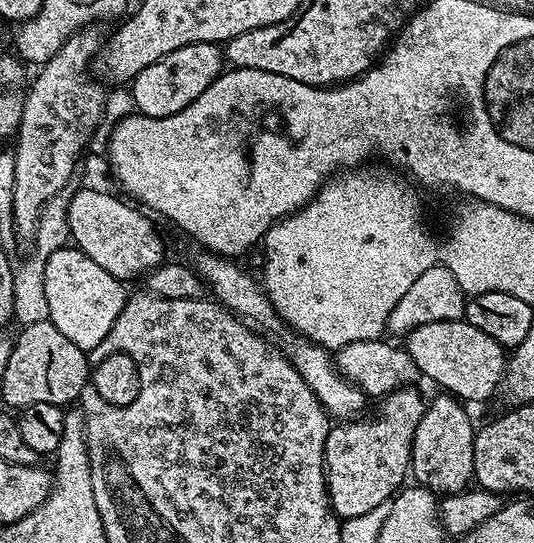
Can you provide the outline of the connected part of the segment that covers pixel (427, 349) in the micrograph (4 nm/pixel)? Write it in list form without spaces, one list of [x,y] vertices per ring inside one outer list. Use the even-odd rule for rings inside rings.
[[[466,318],[433,321],[429,325],[417,325],[405,336],[405,346],[409,357],[413,357],[413,365],[417,365],[420,376],[425,380],[432,379],[444,392],[450,393],[460,401],[467,399],[487,399],[494,391],[500,390],[507,374],[508,352],[489,333],[481,333],[477,325],[469,325]]]

